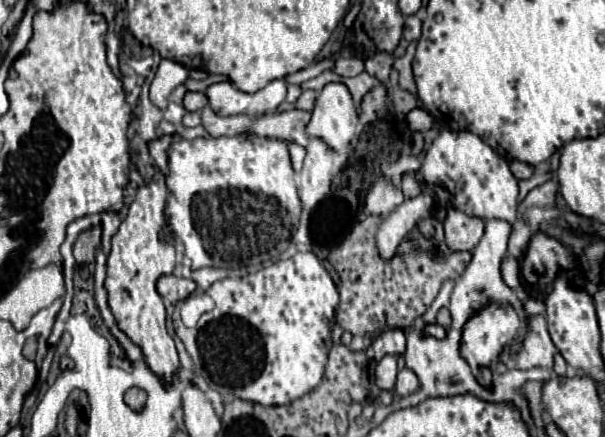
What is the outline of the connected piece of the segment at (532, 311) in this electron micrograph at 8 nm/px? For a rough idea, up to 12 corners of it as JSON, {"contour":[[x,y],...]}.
{"contour":[[528,298],[524,301],[527,318],[544,314],[544,302]]}

